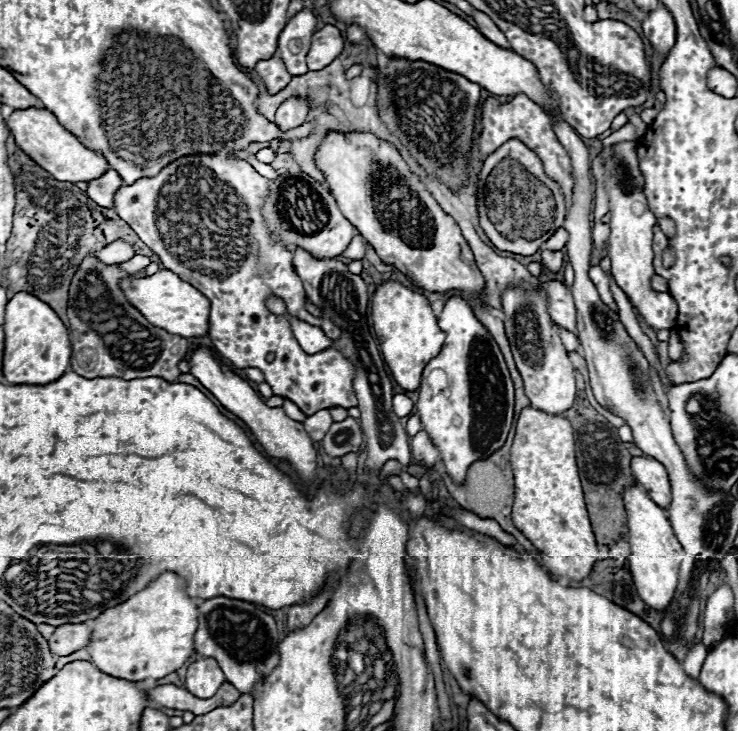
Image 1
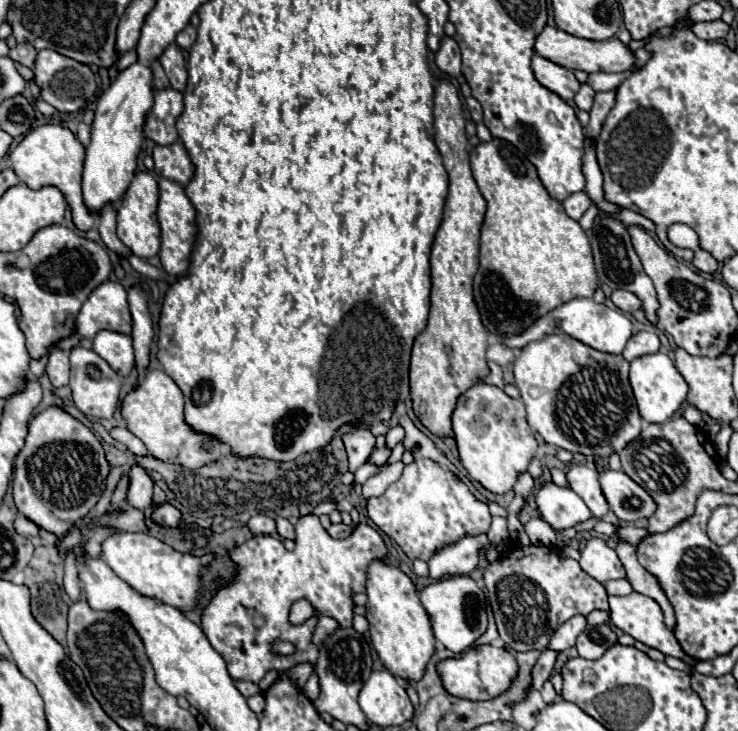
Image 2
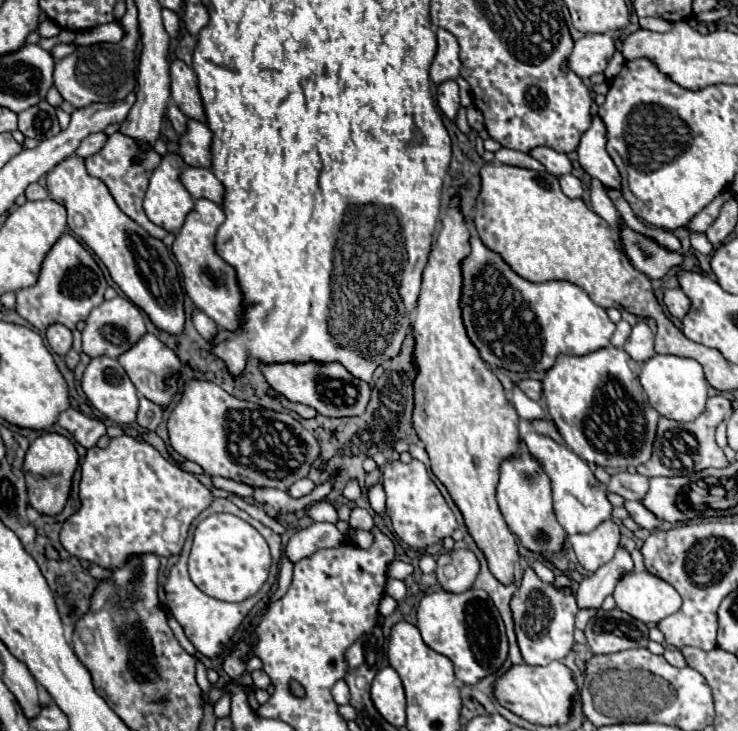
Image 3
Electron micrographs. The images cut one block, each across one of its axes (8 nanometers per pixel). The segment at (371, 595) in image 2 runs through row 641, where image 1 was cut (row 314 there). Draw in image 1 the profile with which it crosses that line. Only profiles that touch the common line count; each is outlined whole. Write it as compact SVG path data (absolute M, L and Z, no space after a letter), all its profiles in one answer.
M384 280L376 286L372 296L372 320L380 350L388 368L392 370L392 376L404 390L416 390L420 386L424 364L428 364L428 360L432 360L432 356L436 356L444 344L444 332L440 332L436 324L430 302L424 294L410 290L400 282Z

